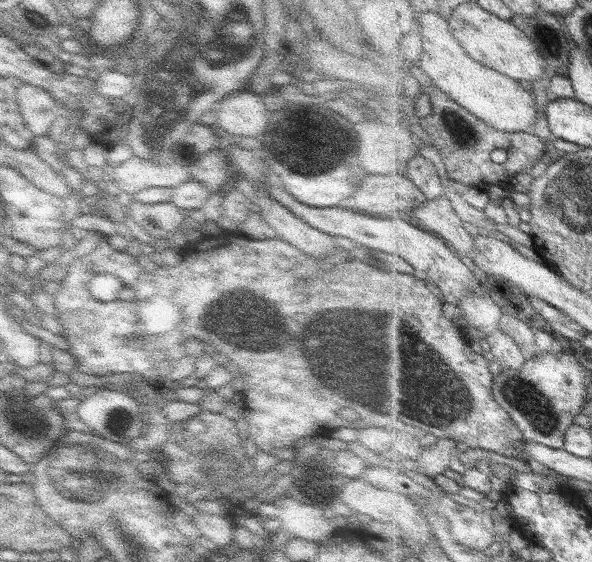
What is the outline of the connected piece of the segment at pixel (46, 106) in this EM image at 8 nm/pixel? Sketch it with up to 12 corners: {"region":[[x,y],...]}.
{"region":[[25,83],[18,98],[35,137],[48,133],[61,116],[56,99]]}

